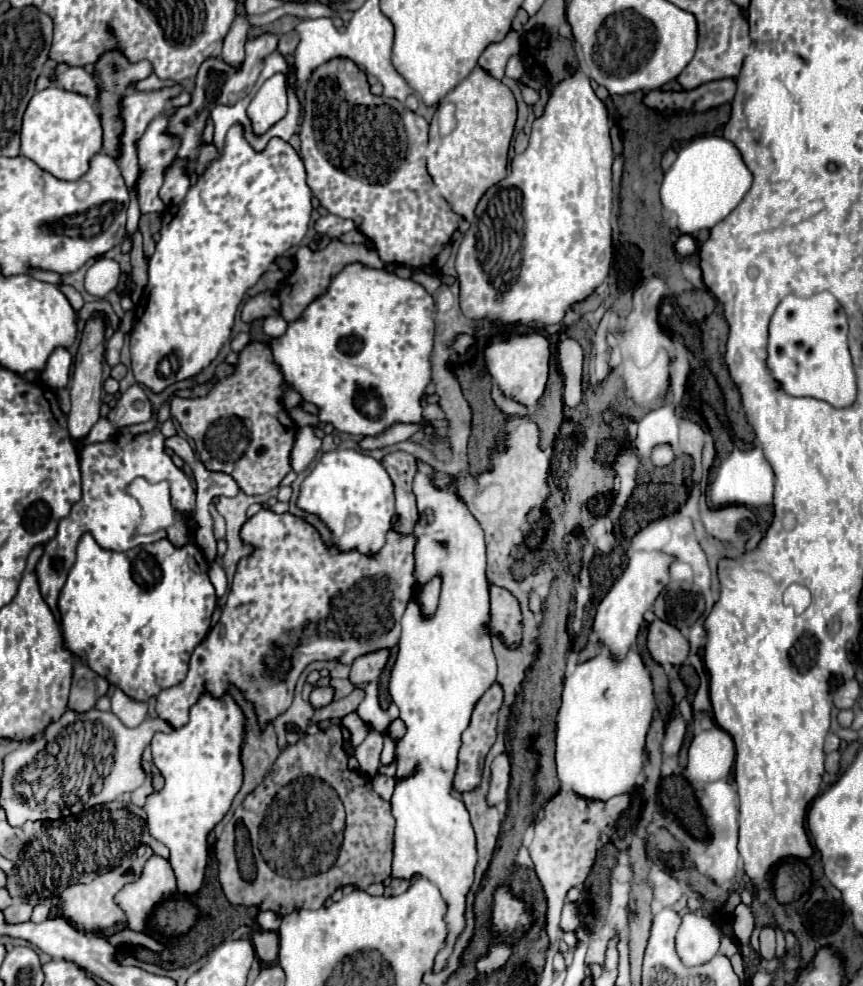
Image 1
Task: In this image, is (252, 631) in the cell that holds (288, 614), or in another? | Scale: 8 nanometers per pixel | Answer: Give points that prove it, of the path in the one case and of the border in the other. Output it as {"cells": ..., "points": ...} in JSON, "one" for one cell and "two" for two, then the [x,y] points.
{"cells":"one","points":[[259,629]]}

